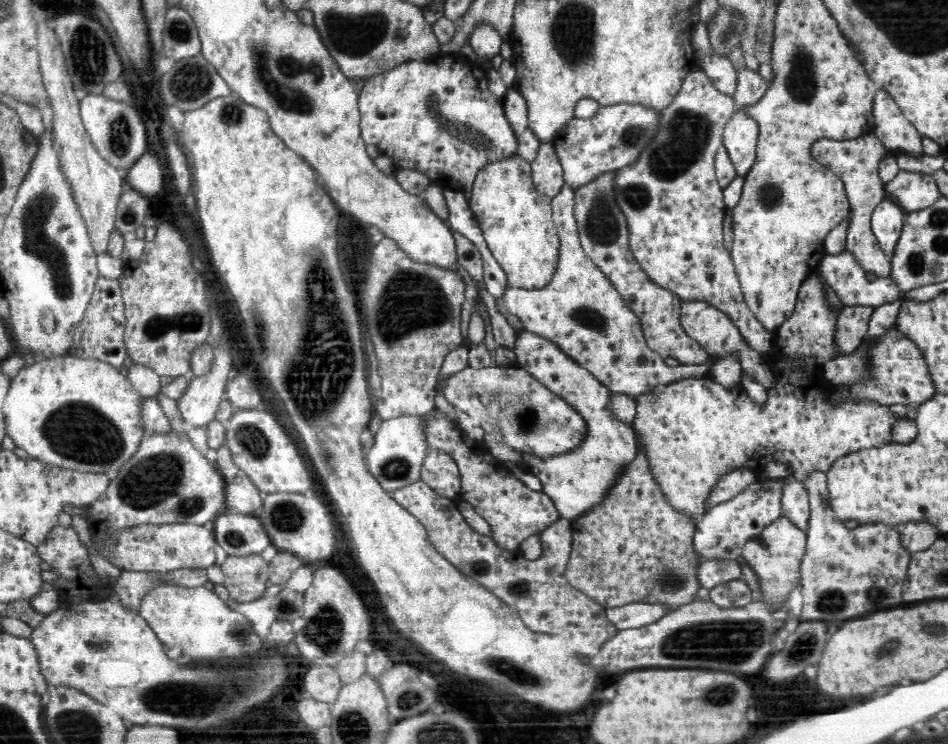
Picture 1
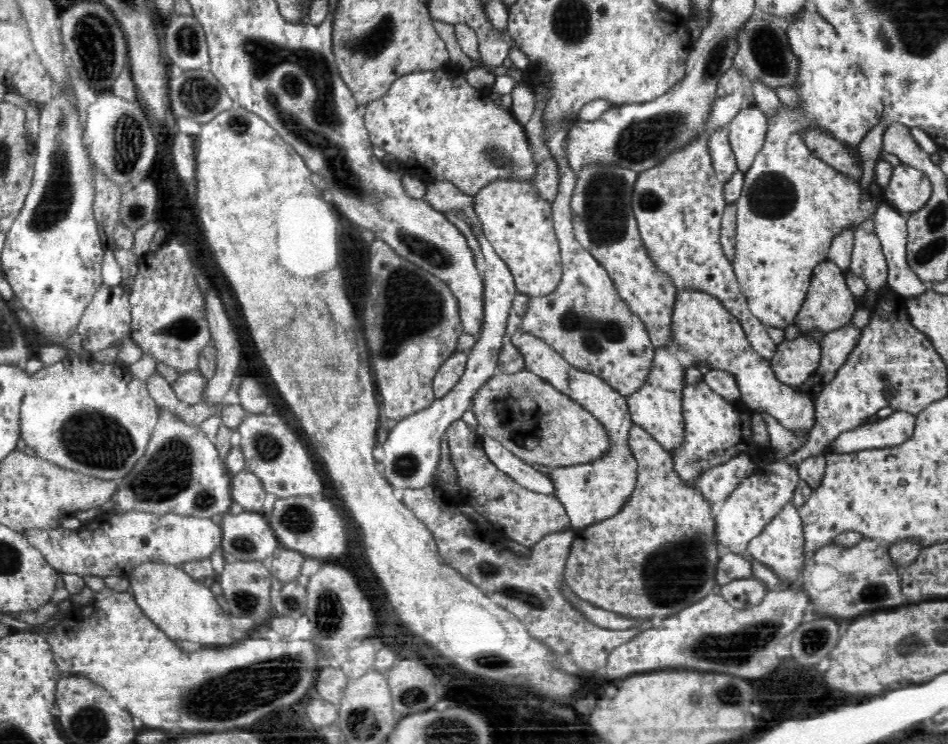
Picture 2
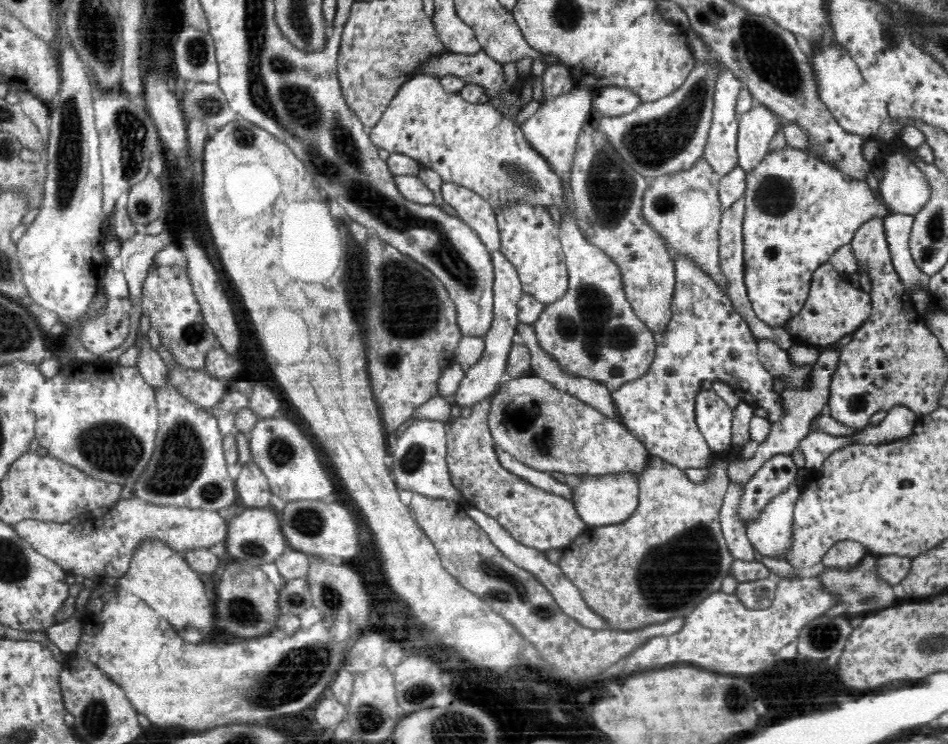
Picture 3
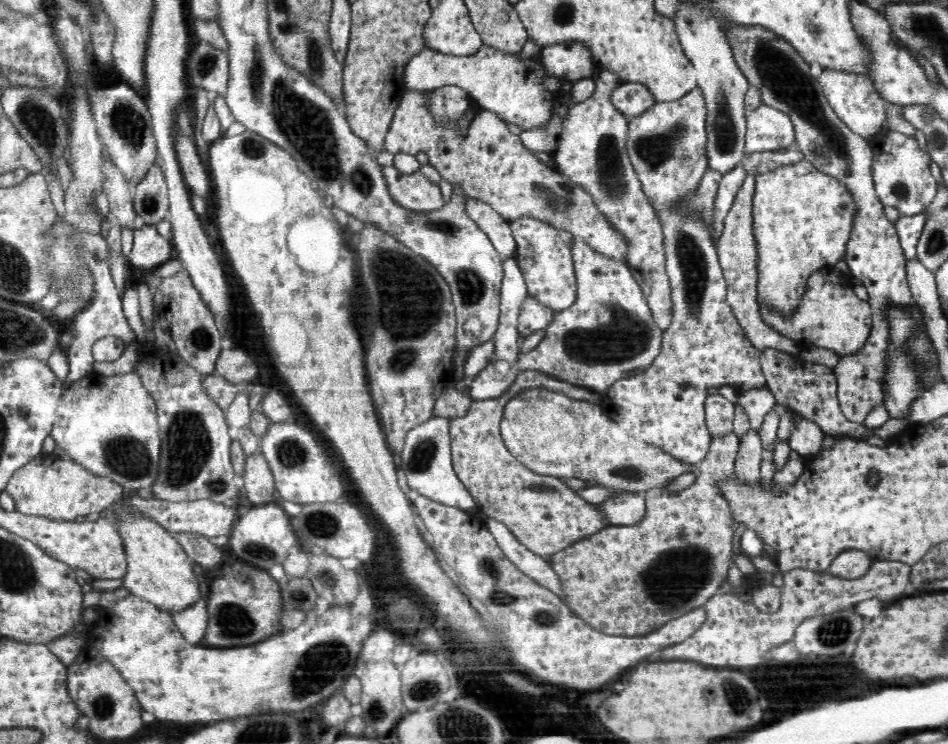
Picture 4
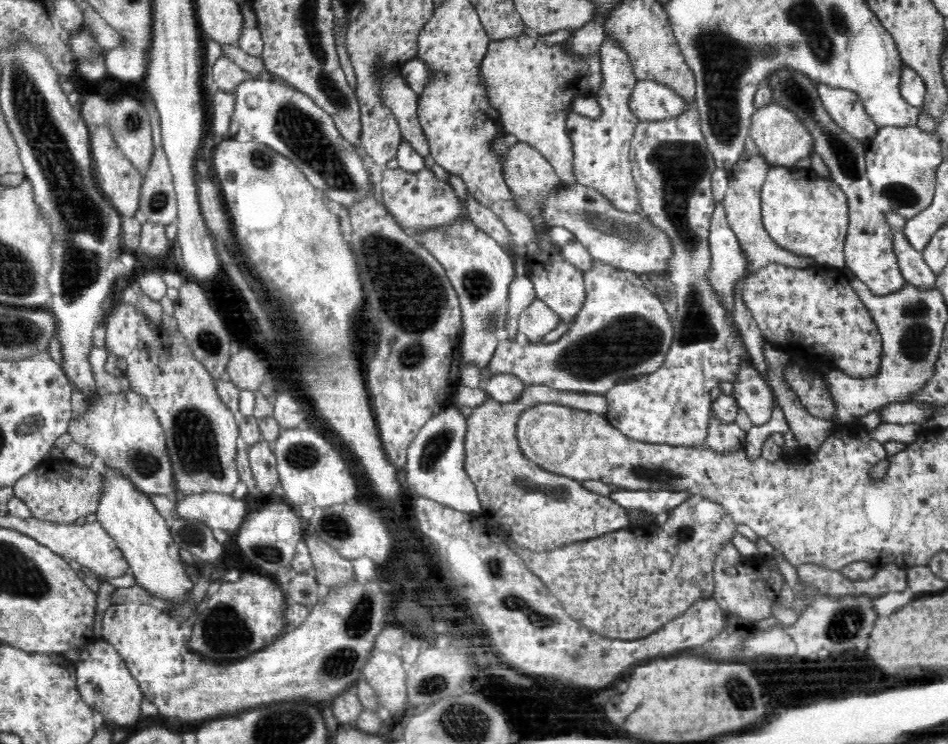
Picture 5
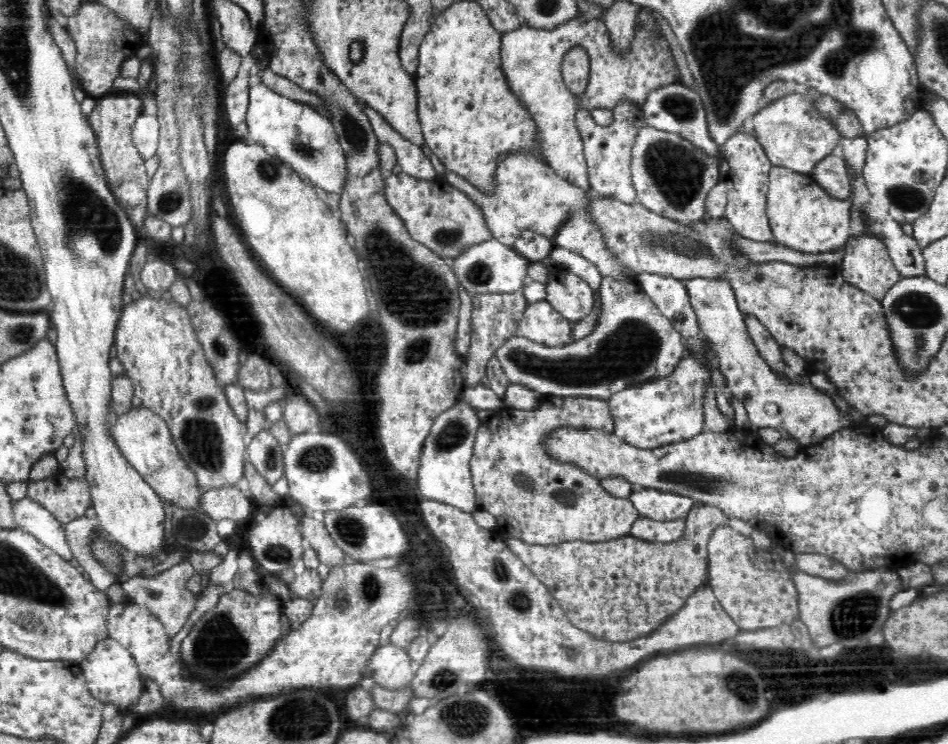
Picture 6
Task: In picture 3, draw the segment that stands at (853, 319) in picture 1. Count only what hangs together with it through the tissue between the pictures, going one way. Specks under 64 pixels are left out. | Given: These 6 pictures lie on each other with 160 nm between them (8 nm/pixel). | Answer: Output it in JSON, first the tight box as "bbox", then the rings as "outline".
{"bbox":[727,344,840,484],"outline":[[[836,344],[828,345],[819,354],[818,360],[813,364],[812,374],[807,378],[807,385],[799,389],[784,389],[780,395],[782,405],[784,405],[784,414],[780,416],[778,422],[770,424],[770,434],[764,442],[759,443],[758,450],[747,459],[741,461],[732,461],[728,465],[727,473],[729,484],[745,484],[754,476],[760,467],[773,456],[778,454],[791,454],[792,450],[796,449],[800,439],[806,436],[811,430],[809,429],[811,420],[820,413],[825,412],[829,399],[829,390],[831,380],[836,373],[838,362],[840,362],[840,349],[836,349]]]}

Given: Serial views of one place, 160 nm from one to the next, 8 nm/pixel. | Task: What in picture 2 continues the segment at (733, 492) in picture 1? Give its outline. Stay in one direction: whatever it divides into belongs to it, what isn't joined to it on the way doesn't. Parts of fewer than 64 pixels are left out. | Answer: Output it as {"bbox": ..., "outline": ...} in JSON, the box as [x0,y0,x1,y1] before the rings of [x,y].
{"bbox":[695,454,757,505],"outline":[[[738,454],[728,462],[702,472],[696,478],[695,487],[713,505],[720,499],[727,499],[738,484],[756,470],[757,467],[751,457]]]}

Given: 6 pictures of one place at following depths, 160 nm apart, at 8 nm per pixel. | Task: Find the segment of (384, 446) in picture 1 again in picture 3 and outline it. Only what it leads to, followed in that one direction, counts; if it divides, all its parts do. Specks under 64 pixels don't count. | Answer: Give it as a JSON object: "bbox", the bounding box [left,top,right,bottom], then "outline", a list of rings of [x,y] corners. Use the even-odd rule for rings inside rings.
{"bbox":[388,251,524,500],"outline":[[[499,251],[491,252],[495,277],[493,282],[493,321],[491,327],[483,334],[485,347],[481,359],[466,368],[466,376],[462,378],[453,394],[451,405],[470,406],[486,399],[499,389],[503,376],[507,373],[507,358],[512,348],[512,336],[517,333],[519,325],[518,301],[524,294],[523,283],[519,279],[516,267]],[[416,419],[396,438],[397,443],[390,451],[388,461],[399,489],[437,499],[464,500],[463,494],[452,484],[447,467],[447,427],[440,420]]]}

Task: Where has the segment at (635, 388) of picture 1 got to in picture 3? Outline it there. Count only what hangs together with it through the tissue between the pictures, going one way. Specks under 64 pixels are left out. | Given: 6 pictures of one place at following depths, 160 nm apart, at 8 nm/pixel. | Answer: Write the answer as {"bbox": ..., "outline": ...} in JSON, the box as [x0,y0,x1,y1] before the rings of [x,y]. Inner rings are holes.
{"bbox":[521,85,658,391],"outline":[[[576,85],[576,88],[572,89],[569,94],[554,100],[546,100],[534,116],[521,124],[526,141],[536,152],[539,152],[539,155],[546,159],[552,171],[562,178],[563,186],[566,187],[568,193],[571,190],[568,176],[573,170],[577,139],[580,137],[587,117],[592,112],[591,104],[594,97],[595,94],[590,93],[585,86]],[[559,213],[557,223],[569,276],[568,288],[558,301],[544,305],[543,313],[533,325],[537,344],[552,360],[556,360],[556,364],[560,365],[566,374],[598,381],[611,391],[618,390],[623,384],[642,378],[648,373],[655,357],[658,337],[636,316],[631,303],[627,301],[619,266],[595,243],[588,242],[570,213]]]}

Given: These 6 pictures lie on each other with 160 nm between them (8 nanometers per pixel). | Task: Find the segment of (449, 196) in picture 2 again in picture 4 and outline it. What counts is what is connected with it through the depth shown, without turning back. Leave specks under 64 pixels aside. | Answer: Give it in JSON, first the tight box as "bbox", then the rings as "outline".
{"bbox":[466,198,516,258],"outline":[[[467,198],[466,211],[480,230],[488,236],[500,258],[514,256],[516,241],[514,241],[514,234],[510,231],[509,220],[498,214],[489,204],[475,198]]]}

